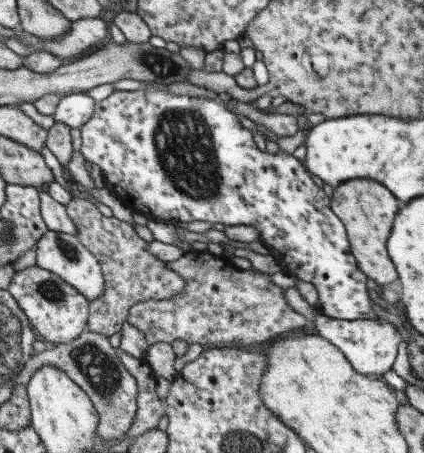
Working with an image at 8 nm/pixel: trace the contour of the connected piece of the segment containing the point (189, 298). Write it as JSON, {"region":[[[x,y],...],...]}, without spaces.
{"region":[[[187,251],[182,257],[178,258],[176,261],[166,262],[167,268],[171,269],[178,273],[178,275],[183,279],[185,286],[183,290],[178,293],[178,295],[171,297],[170,299],[148,299],[147,301],[140,301],[138,304],[135,304],[130,308],[127,322],[130,325],[135,326],[136,329],[144,333],[145,338],[147,339],[147,344],[154,345],[158,341],[165,341],[166,343],[172,343],[175,339],[182,339],[188,345],[192,343],[199,343],[203,347],[218,347],[218,346],[236,346],[244,347],[248,346],[251,343],[262,343],[262,341],[268,341],[270,337],[274,337],[279,333],[284,333],[284,331],[290,331],[291,329],[296,329],[296,327],[302,327],[307,329],[309,327],[307,319],[298,312],[295,312],[292,309],[292,306],[288,303],[288,300],[285,298],[285,290],[280,286],[274,284],[268,274],[263,274],[254,270],[252,267],[249,270],[239,270],[234,266],[234,264],[227,259],[226,257],[219,257],[213,254],[210,254],[208,251]]]}

